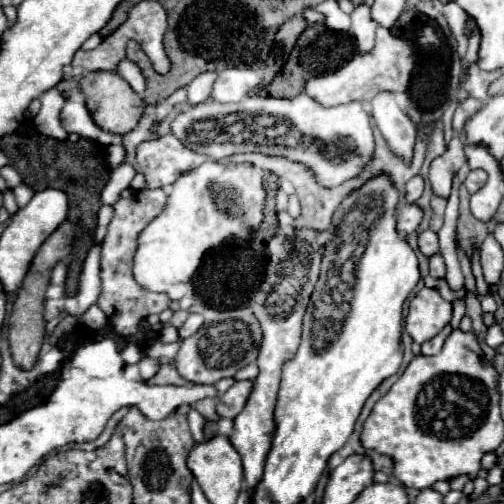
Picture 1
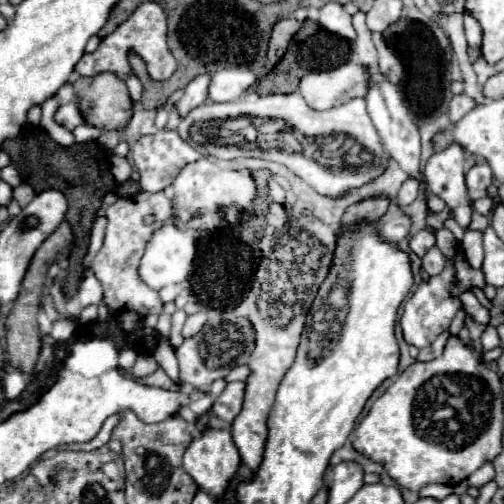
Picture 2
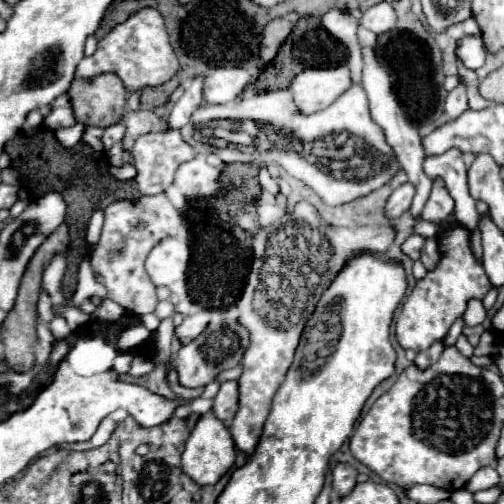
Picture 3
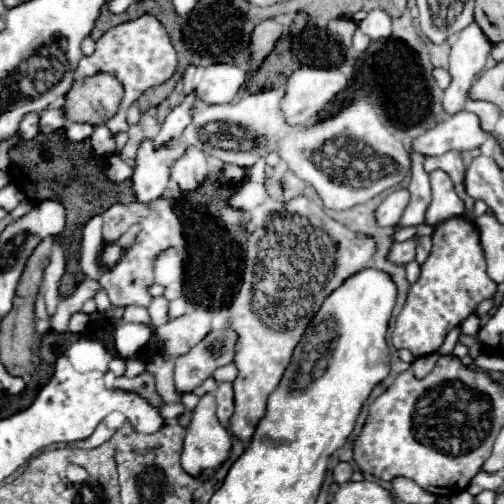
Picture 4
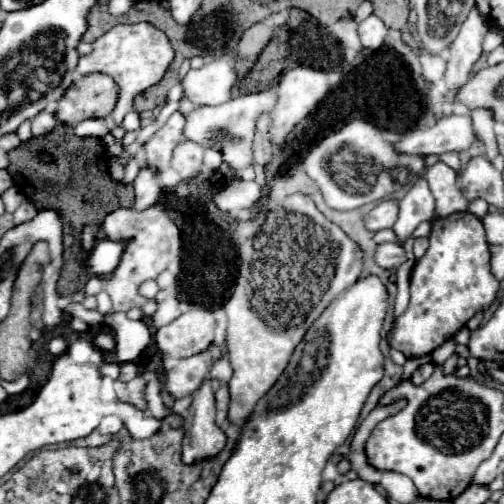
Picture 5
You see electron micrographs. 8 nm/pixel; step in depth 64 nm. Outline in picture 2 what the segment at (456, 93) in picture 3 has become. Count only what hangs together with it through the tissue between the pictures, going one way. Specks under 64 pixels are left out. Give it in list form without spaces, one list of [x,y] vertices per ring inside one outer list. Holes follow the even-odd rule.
[[[454,96],[452,102],[450,102],[450,110],[448,110],[448,118],[452,124],[456,124],[464,114],[468,114],[472,108],[476,106],[476,102],[468,96]]]

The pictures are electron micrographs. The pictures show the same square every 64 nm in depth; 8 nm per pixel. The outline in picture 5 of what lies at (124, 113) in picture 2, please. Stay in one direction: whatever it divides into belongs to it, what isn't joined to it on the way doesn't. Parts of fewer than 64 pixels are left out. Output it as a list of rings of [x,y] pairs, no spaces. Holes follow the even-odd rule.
[[[88,74],[74,82],[60,98],[56,118],[66,124],[82,122],[88,118],[106,118],[118,102],[118,84],[104,74]]]

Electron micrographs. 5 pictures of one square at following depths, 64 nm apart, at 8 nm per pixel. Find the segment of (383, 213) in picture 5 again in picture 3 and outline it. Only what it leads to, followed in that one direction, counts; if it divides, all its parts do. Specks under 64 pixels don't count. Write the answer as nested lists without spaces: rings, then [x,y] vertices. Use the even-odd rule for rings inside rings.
[[[408,182],[402,184],[400,188],[396,188],[396,190],[392,192],[388,204],[386,204],[386,216],[388,216],[390,220],[394,220],[394,218],[398,218],[404,210],[408,210],[414,192],[416,192],[416,188],[412,188],[412,184],[408,184]]]

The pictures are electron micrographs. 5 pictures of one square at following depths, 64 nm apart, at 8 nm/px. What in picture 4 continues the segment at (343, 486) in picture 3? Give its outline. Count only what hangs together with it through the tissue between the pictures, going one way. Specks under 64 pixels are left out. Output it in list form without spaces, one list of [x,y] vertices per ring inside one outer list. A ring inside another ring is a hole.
[[[340,462],[336,468],[334,468],[334,482],[336,484],[346,484],[350,482],[350,476],[352,476],[352,466],[348,462]]]

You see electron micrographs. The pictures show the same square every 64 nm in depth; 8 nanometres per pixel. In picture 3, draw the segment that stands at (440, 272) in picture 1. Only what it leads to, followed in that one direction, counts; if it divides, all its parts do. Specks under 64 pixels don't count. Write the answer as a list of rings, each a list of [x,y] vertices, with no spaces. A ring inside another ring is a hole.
[[[436,238],[426,240],[426,244],[422,248],[420,262],[426,266],[426,270],[434,270],[436,264],[440,262],[440,250],[438,250],[438,240]]]

